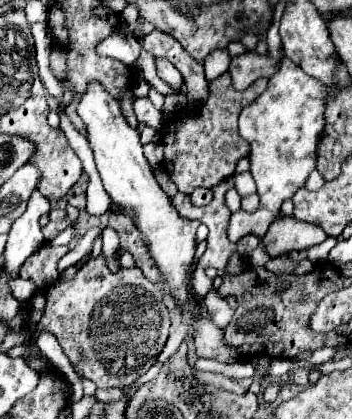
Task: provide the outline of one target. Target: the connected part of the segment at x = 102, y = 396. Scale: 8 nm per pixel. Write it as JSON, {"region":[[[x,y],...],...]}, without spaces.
{"region":[[[113,388],[111,390],[101,390],[97,389],[94,397],[98,402],[109,403],[111,401],[117,400],[126,393],[126,389]]]}

